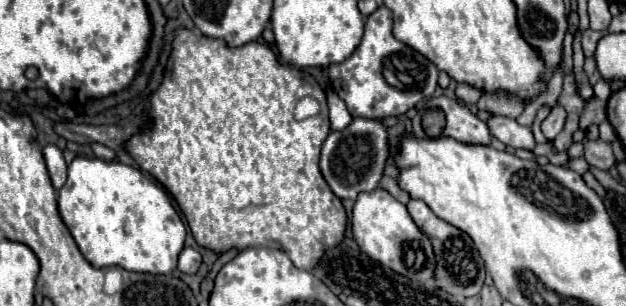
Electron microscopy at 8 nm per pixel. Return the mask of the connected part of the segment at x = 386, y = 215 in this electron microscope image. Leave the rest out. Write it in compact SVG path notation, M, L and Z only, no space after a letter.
M375 188L373 192L359 192L353 214L351 214L351 230L357 246L375 262L399 272L417 282L425 282L433 278L435 256L429 238L417 228L411 220L405 204L397 202L387 190Z

